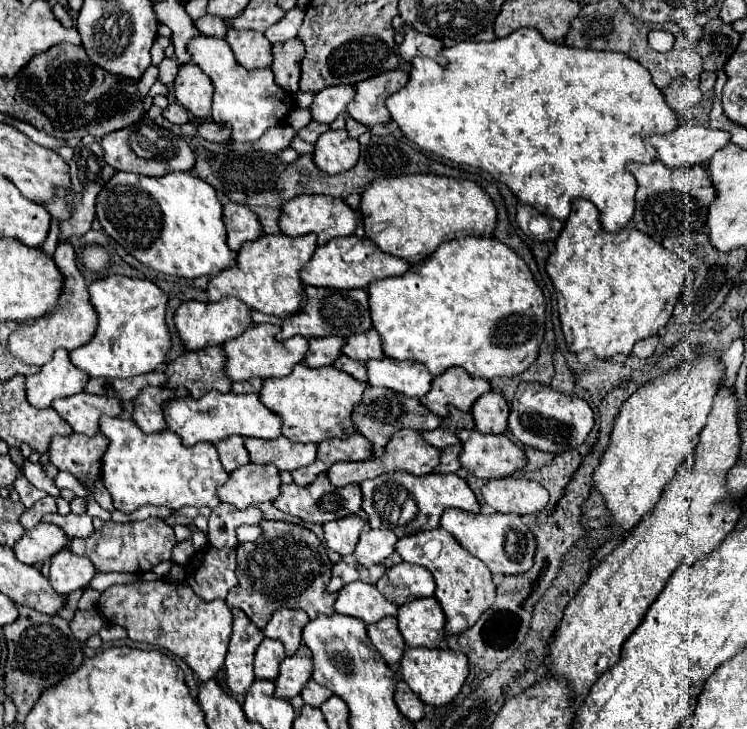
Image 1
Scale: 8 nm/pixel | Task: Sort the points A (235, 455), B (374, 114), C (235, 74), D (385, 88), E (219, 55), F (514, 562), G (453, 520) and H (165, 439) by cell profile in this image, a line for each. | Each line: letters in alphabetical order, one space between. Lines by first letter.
A
B D
C E
F G
H

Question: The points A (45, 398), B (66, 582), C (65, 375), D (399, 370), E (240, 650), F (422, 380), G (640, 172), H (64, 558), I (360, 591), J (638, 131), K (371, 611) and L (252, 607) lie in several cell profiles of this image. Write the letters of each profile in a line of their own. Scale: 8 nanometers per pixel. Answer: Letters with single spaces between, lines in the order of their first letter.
A C
B H
D F
E
G
I K
J
L

